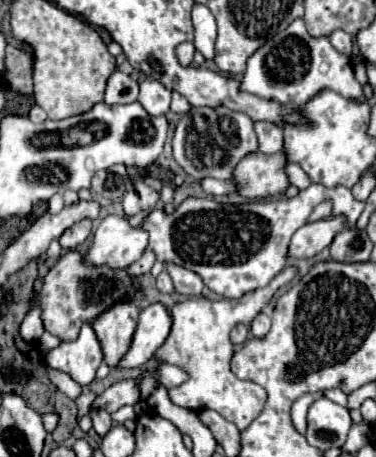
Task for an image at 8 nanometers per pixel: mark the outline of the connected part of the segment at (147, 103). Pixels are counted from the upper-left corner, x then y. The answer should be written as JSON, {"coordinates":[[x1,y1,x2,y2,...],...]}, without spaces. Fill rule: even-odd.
{"coordinates":[[149,78,149,80,143,80,139,84,139,88,141,88,139,102,141,102,141,106,145,108,147,114,159,116,159,114,165,114,169,110,171,92,165,90,165,86,161,86,161,82]]}

